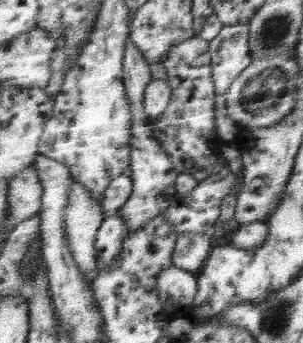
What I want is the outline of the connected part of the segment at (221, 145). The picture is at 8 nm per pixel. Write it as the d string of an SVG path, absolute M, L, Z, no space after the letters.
M195 36L174 46L163 57L168 71L168 81L173 87L169 108L159 118L153 118L155 135L163 149L173 159L179 175L193 175L201 182L228 168L228 160L223 154L227 142L219 135L216 106L218 92L214 81L212 58L209 56L210 42Z

